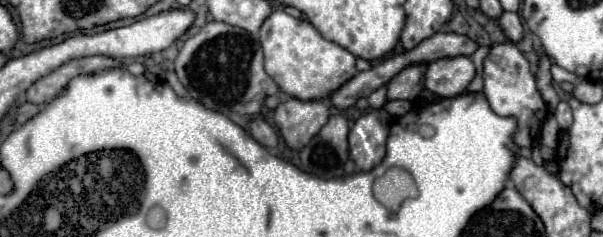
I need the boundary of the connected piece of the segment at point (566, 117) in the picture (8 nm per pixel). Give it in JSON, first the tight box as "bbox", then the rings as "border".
{"bbox":[554,101,572,129],"border":[[[560,101],[556,111],[554,111],[554,117],[558,119],[560,129],[568,129],[572,125],[572,109],[570,109],[570,105],[566,101]]]}

